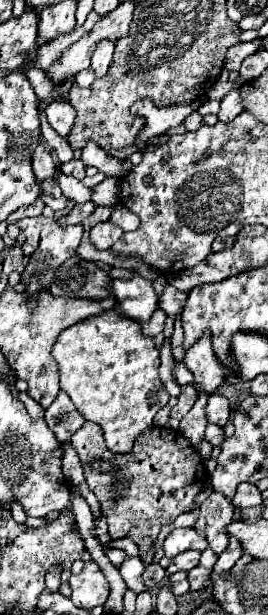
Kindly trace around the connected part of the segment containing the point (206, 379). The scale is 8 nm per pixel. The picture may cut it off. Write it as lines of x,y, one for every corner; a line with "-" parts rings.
204,331
200,339
190,349
186,349
184,365
190,369
196,383
206,393
212,393
226,377
226,367
222,367
222,363
218,363
214,355
212,343
210,343
210,331

